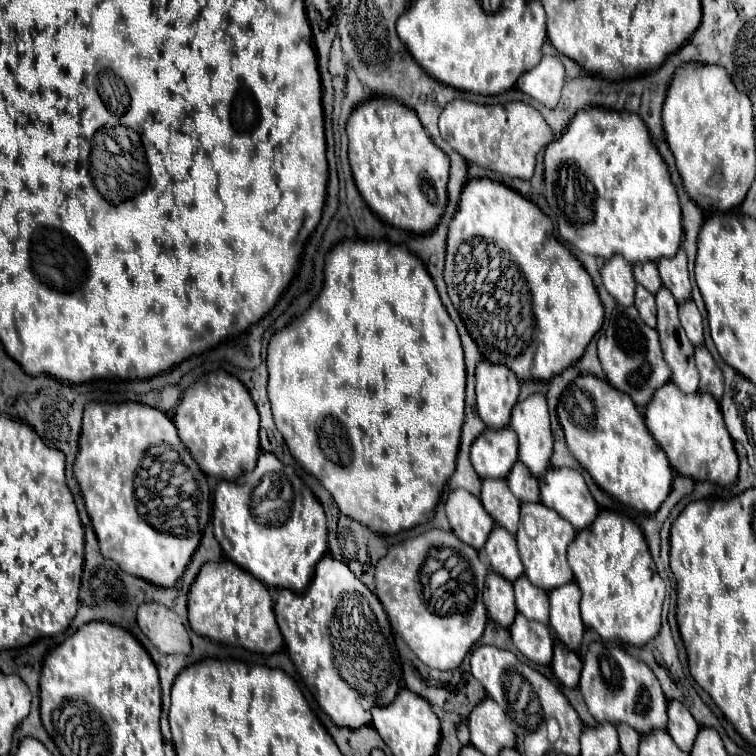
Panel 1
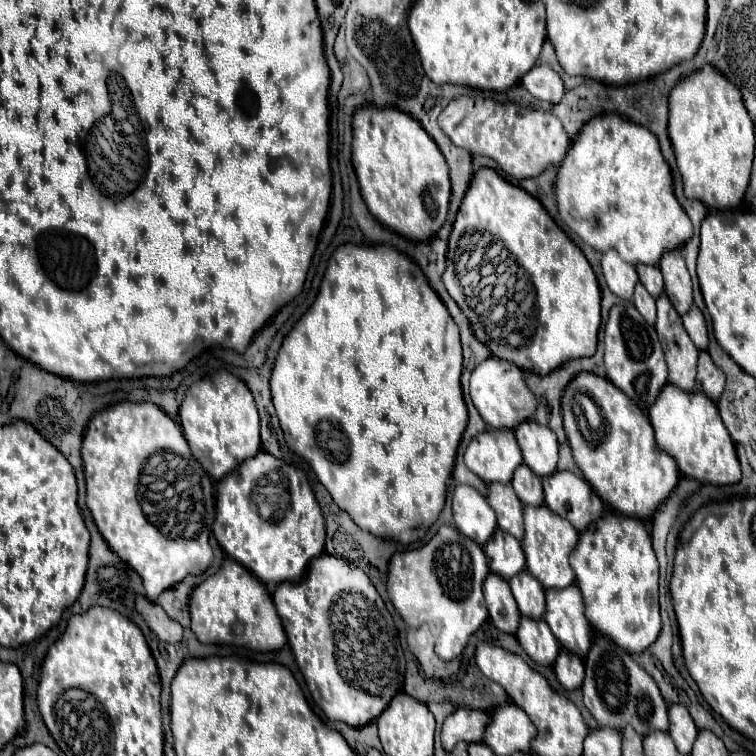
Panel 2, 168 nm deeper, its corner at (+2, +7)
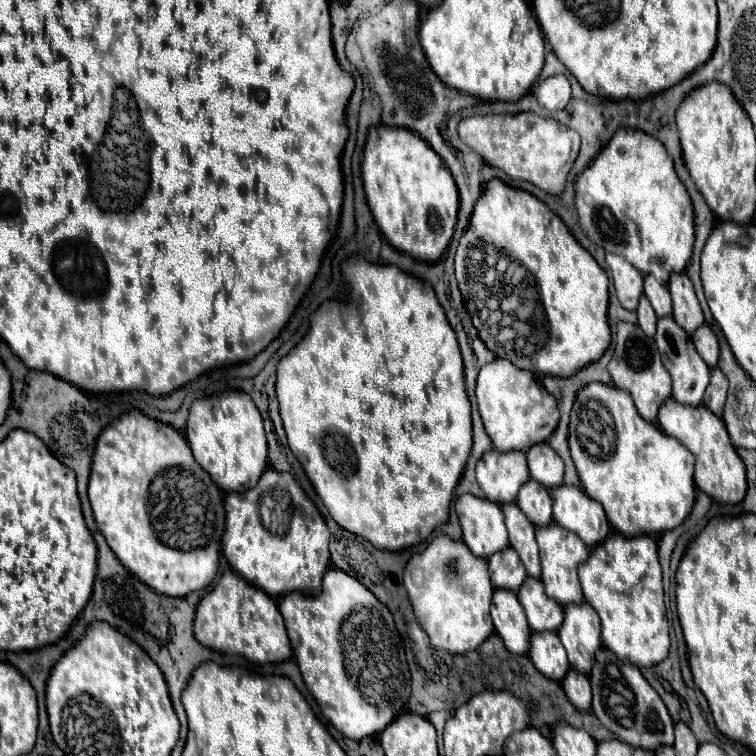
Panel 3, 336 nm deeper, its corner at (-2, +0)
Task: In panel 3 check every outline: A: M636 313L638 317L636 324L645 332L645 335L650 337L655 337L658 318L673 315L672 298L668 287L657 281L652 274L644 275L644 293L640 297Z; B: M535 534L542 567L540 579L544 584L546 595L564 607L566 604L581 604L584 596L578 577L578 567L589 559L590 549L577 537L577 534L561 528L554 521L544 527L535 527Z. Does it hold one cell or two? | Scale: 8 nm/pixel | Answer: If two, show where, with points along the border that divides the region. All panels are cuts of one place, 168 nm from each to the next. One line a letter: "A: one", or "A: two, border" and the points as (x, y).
A: two, border (643, 293), (650, 305), (658, 317)
B: one

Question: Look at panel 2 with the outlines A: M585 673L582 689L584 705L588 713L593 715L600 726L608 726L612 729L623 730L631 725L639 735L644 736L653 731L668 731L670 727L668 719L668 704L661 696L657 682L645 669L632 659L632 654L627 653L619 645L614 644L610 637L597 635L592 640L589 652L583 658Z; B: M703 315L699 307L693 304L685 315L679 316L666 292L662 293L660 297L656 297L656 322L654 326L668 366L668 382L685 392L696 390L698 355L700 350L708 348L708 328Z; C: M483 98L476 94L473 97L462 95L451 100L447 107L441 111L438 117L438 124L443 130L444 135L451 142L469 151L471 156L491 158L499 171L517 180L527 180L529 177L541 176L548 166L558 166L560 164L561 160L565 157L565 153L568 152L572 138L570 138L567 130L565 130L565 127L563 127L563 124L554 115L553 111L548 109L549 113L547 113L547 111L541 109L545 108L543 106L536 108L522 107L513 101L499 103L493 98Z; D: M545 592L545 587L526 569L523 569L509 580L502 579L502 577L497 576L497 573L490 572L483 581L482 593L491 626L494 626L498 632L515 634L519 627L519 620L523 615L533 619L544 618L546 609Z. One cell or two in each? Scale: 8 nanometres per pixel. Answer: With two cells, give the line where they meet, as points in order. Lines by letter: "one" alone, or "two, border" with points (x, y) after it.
A: one
B: two, border (681, 316), (681, 322), (690, 340), (700, 349)
C: one
D: two, border (508, 580), (513, 600), (522, 615)

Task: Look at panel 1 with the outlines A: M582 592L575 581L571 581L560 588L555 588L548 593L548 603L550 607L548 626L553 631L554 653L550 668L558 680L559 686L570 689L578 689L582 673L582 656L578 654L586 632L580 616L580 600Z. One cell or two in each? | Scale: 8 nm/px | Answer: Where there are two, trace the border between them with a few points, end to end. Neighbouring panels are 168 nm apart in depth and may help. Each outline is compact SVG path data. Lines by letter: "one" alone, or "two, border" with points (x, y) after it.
A: two, border (555, 640), (559, 640), (566, 647), (577, 653)

